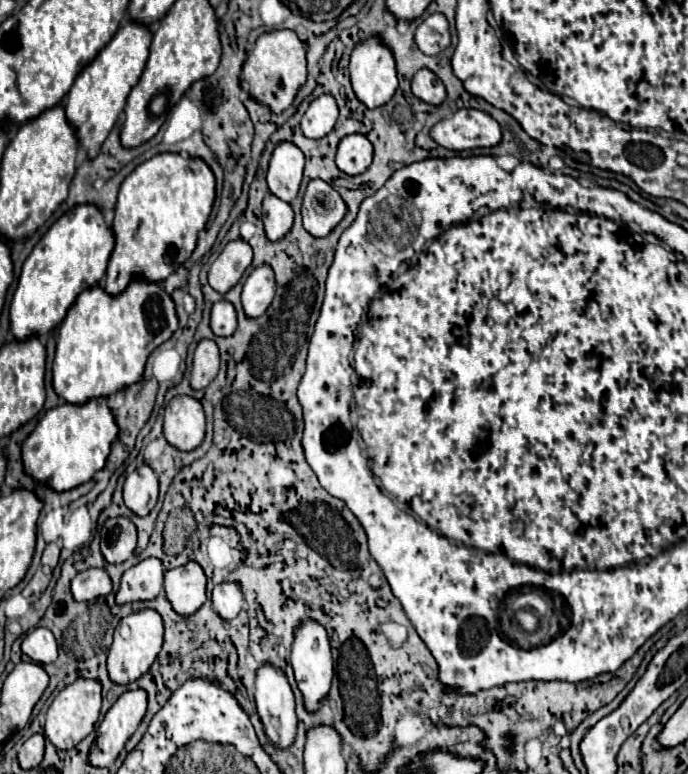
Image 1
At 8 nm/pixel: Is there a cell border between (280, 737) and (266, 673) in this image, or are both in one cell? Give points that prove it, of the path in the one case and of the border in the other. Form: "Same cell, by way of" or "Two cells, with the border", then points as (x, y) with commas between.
Same cell, by way of (286, 723)

